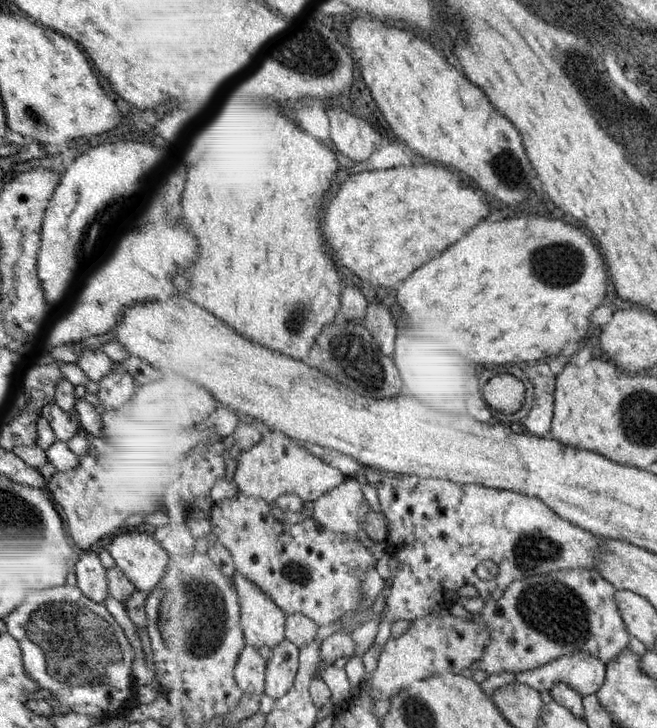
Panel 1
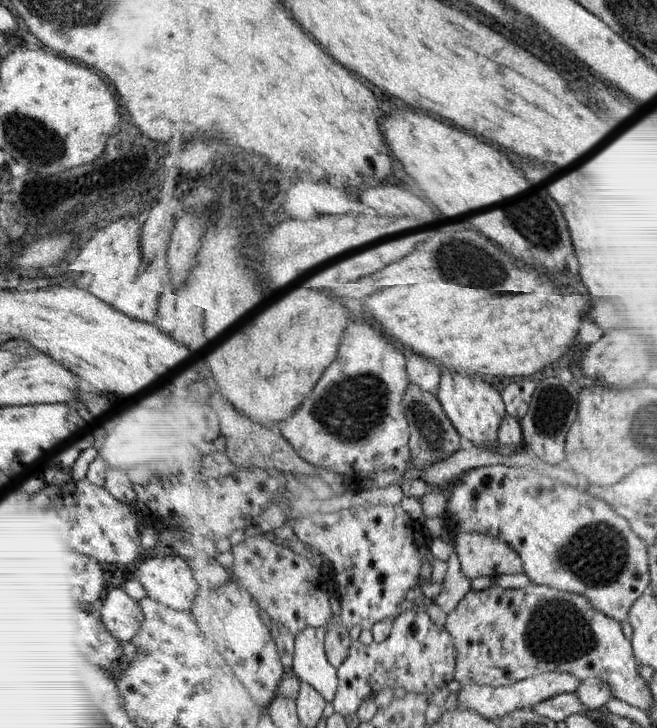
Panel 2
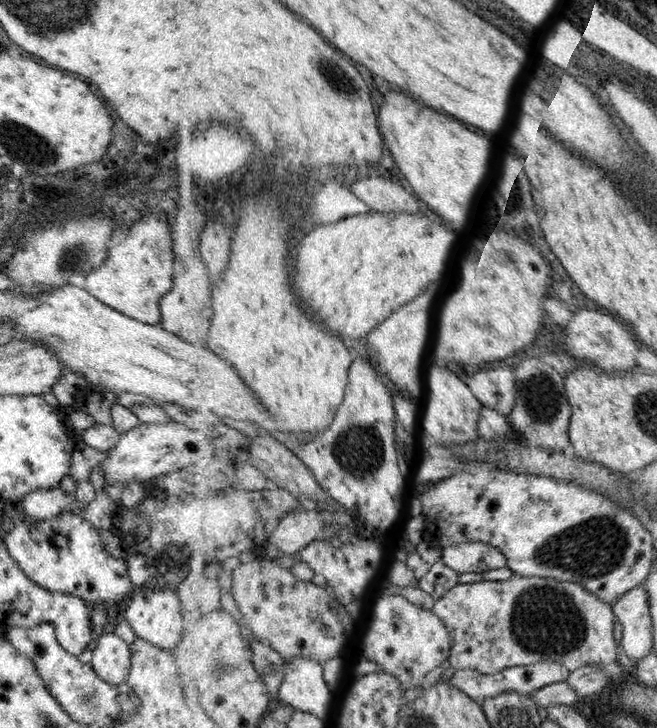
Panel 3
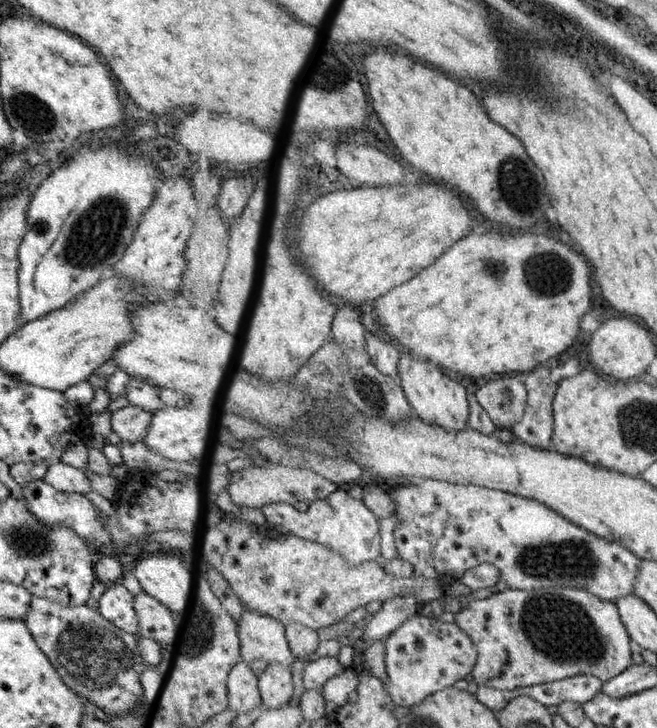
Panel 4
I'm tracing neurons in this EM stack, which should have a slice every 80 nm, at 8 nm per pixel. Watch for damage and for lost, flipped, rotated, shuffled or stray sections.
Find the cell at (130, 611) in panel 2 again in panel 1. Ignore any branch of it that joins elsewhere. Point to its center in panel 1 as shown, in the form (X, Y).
(91, 578)

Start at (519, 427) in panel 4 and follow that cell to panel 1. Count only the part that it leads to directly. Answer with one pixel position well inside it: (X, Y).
(540, 421)

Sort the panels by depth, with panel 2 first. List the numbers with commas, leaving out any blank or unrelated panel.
2, 3, 4, 1

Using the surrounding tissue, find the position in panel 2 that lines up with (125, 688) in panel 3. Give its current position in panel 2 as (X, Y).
(138, 640)

